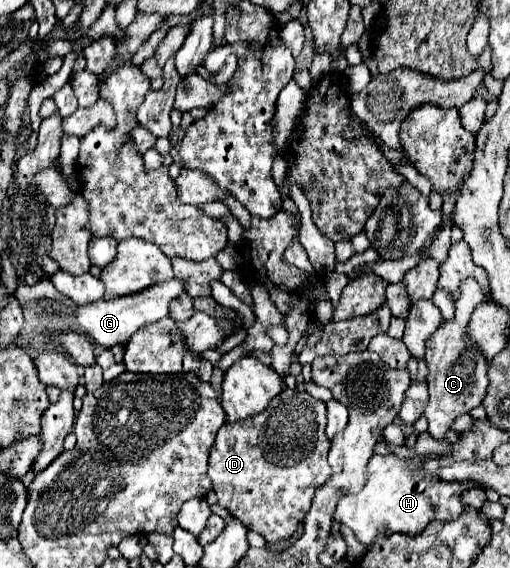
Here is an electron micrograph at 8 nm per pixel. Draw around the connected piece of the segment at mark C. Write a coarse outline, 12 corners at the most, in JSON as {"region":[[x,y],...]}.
{"region":[[460,286],[454,318],[426,340],[428,432],[442,440],[486,396],[488,362],[470,314],[488,296]]}

